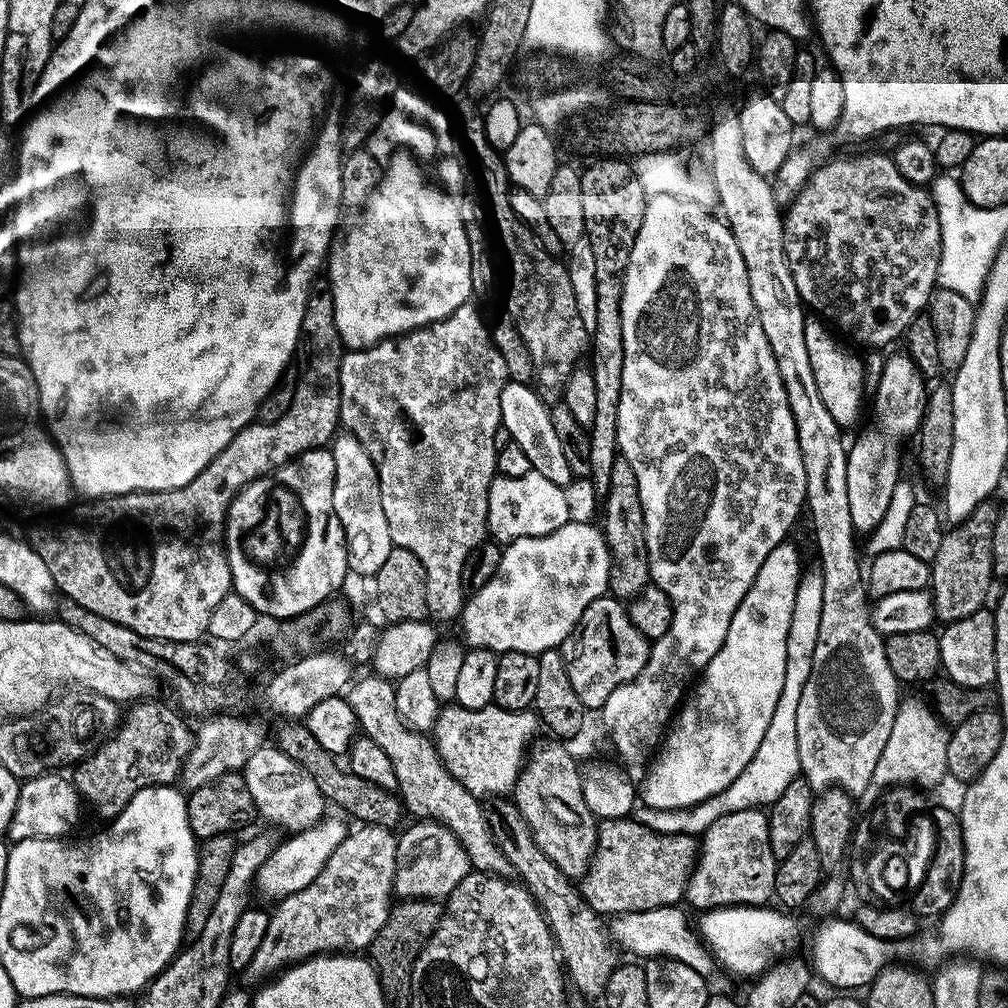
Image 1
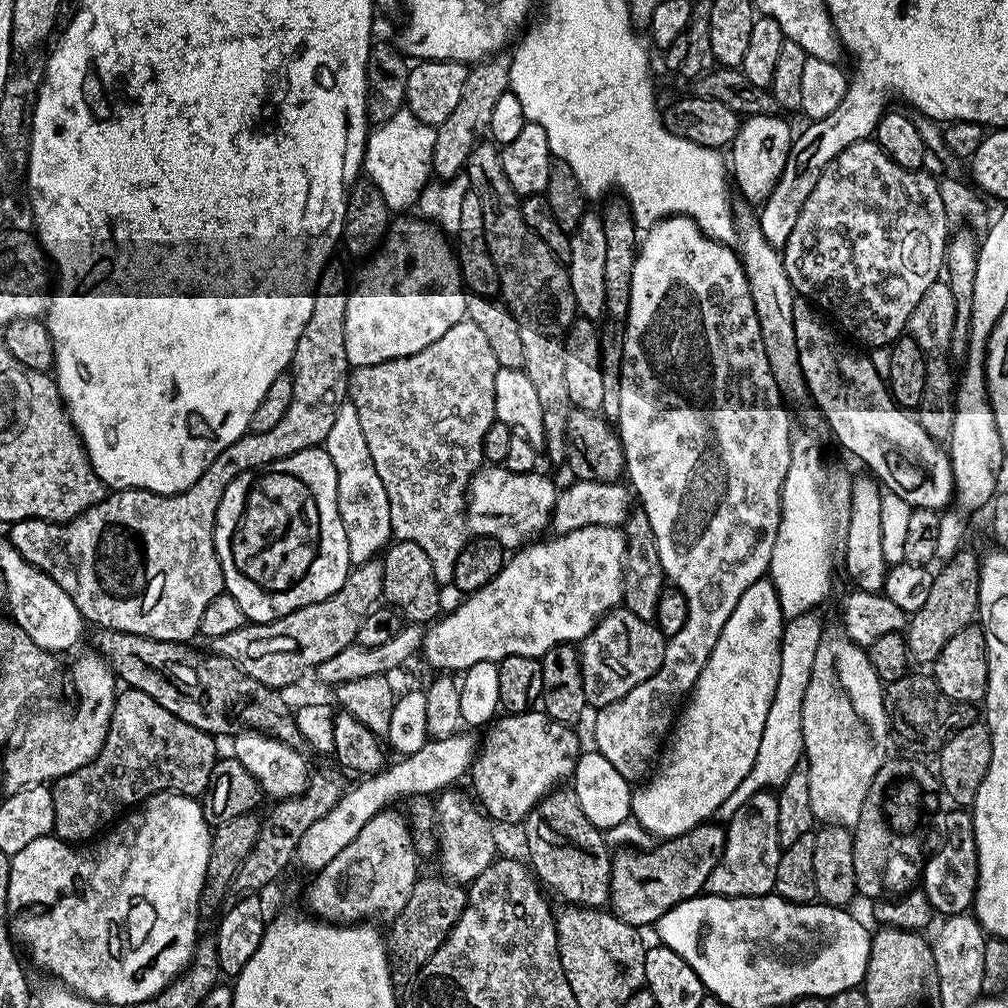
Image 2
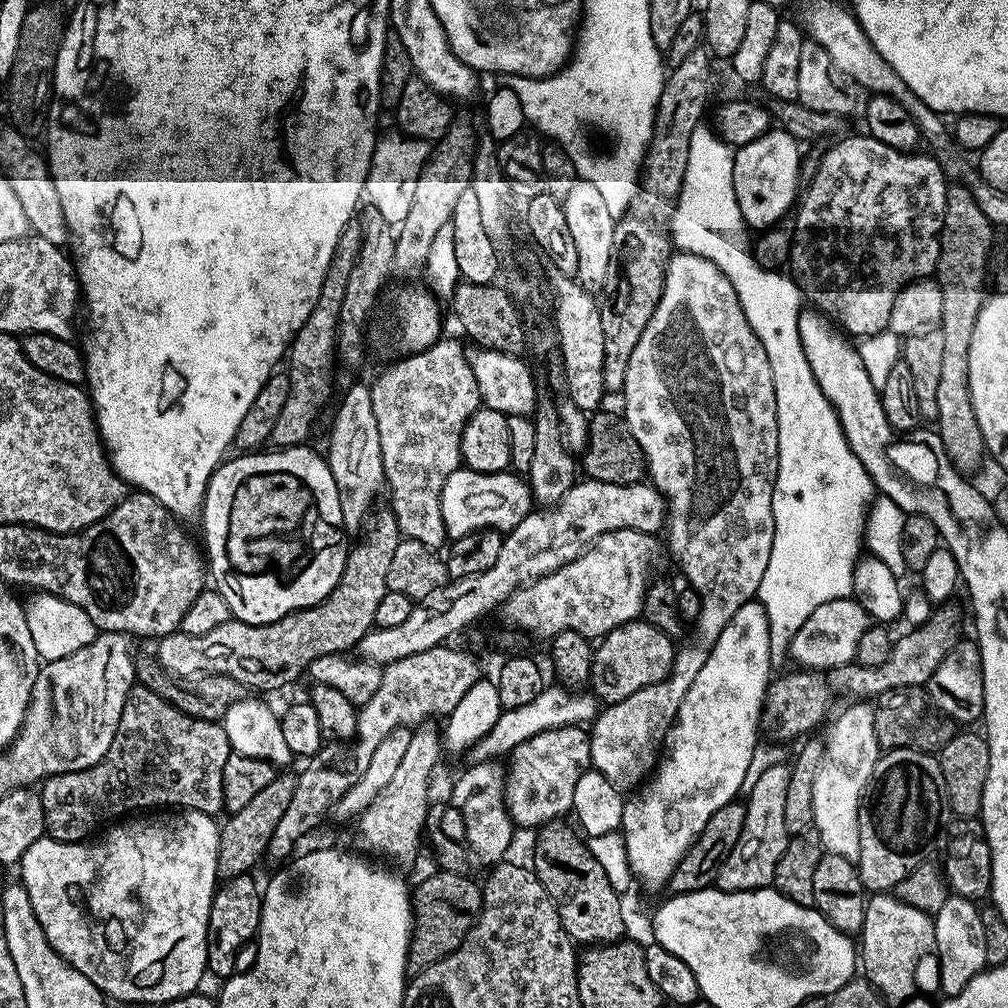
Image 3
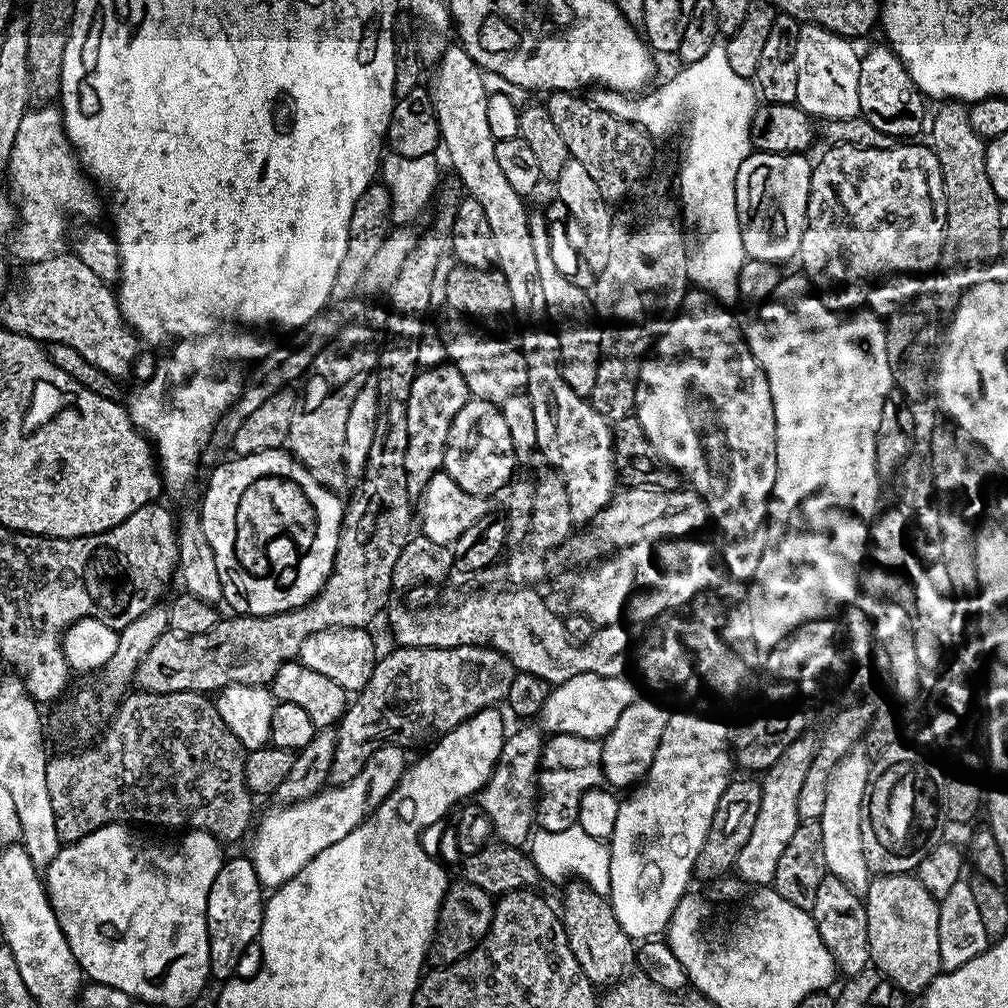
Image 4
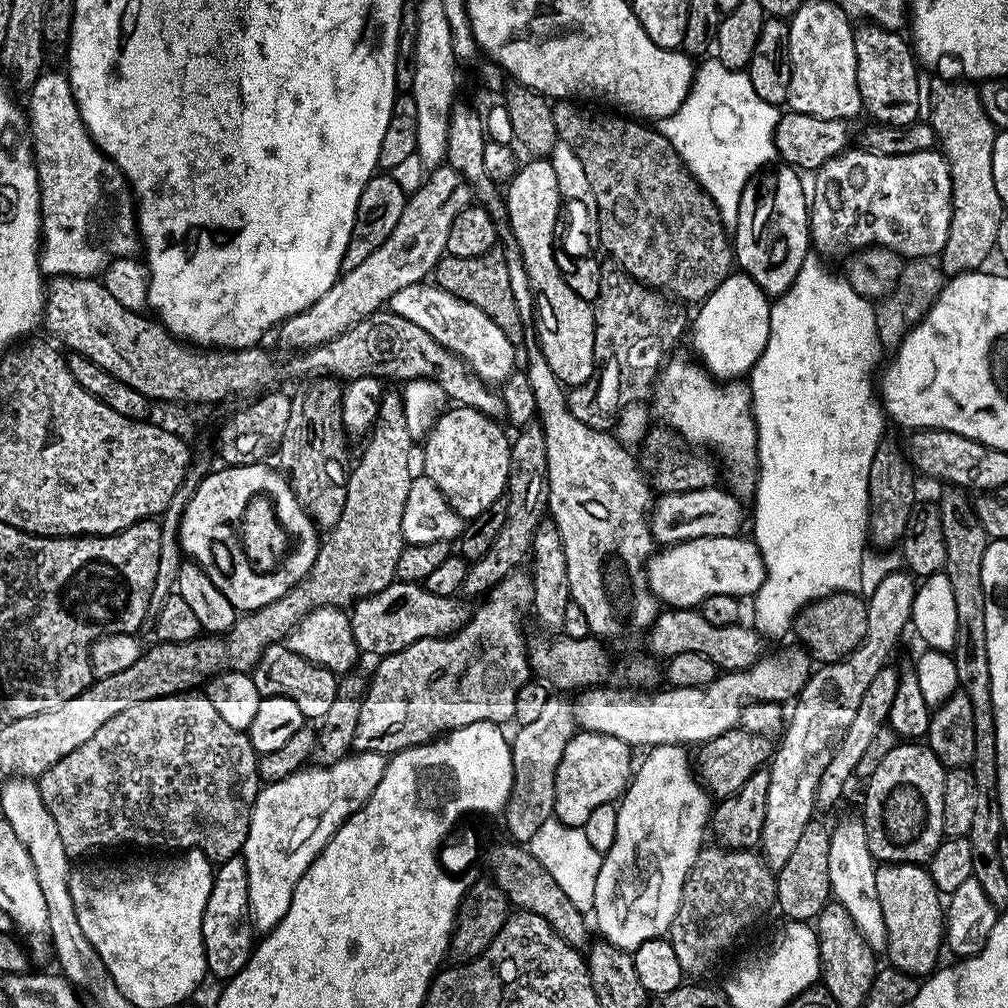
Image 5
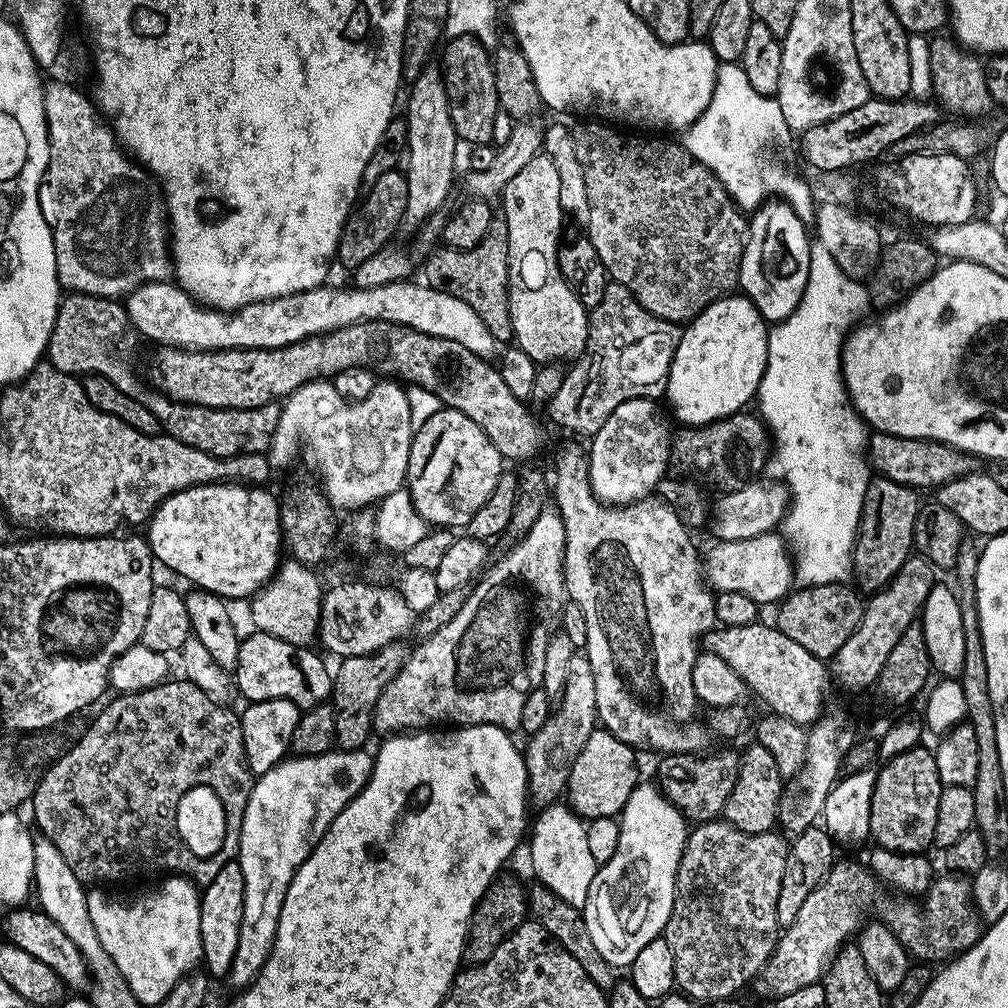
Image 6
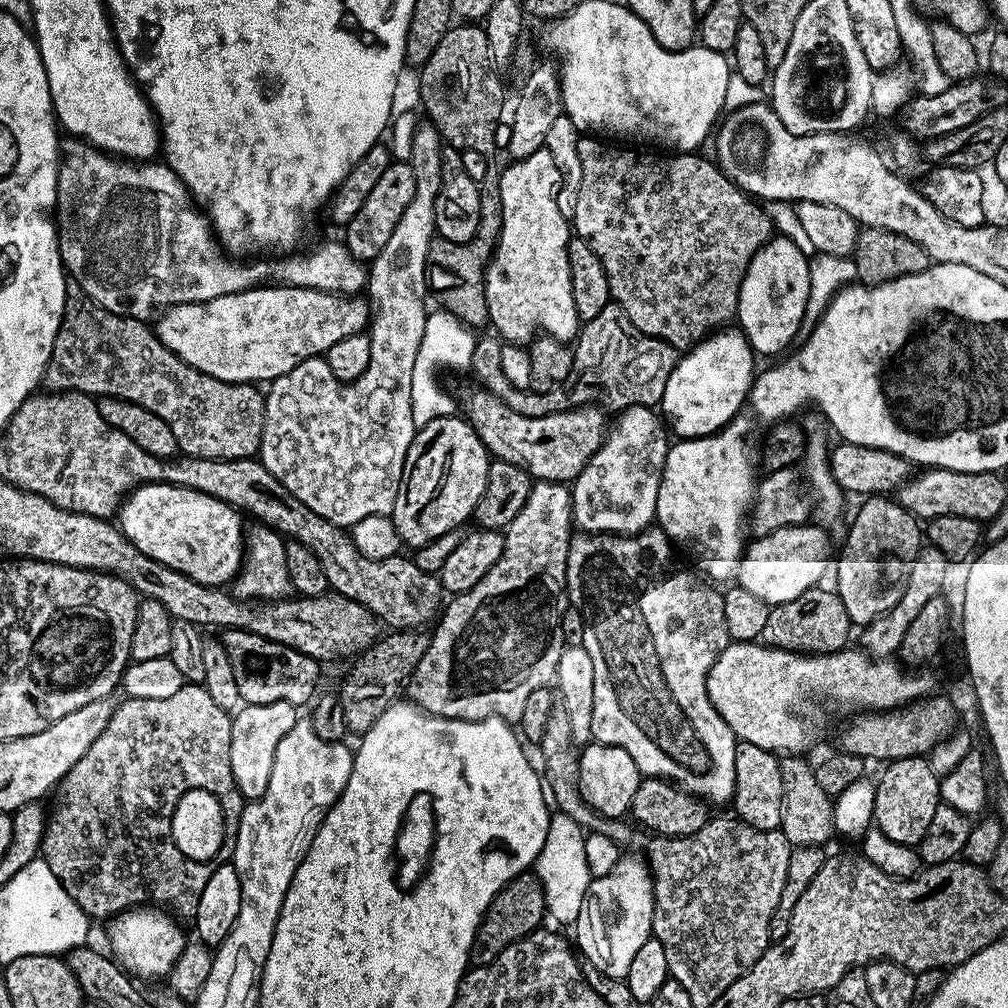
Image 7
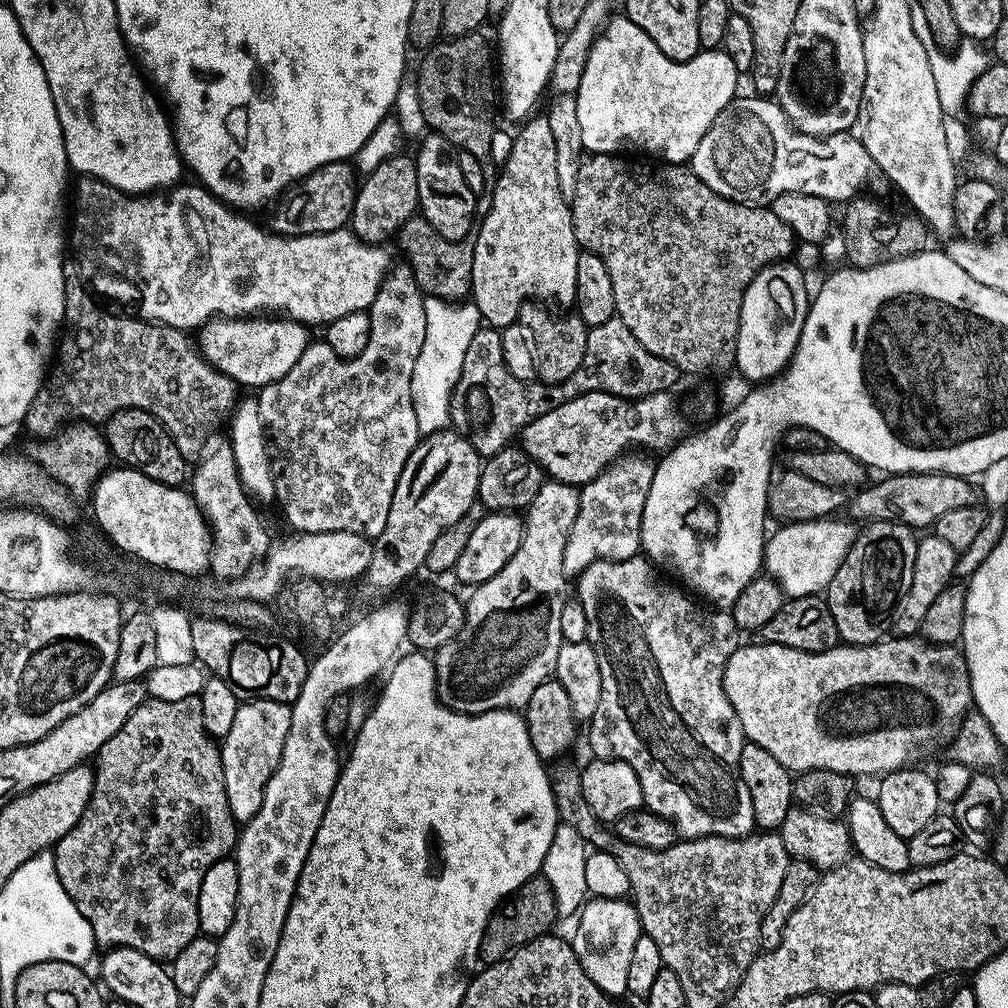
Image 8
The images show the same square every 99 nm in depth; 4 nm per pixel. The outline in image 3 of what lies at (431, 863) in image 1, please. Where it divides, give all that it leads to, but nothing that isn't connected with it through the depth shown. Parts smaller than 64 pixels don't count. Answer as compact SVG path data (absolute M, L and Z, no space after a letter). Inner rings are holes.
M481 760L471 765L456 780L452 788L452 800L460 807L464 819L466 847L477 861L487 866L495 866L505 859L508 847L512 844L514 825L512 817L504 806L504 781L506 768L496 760ZM468 839L468 840L467 840Z

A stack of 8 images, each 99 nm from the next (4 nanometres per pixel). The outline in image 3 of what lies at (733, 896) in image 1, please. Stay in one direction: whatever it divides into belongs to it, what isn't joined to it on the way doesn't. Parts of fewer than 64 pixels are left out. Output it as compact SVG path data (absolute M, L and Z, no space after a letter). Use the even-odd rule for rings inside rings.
M784 762L771 766L755 783L752 792L746 796L746 822L742 822L742 834L738 834L734 850L730 850L726 862L720 868L715 887L724 892L753 892L756 888L766 888L772 884L778 858L782 858L790 839L790 834L786 830L786 818L782 815L790 772L791 767Z

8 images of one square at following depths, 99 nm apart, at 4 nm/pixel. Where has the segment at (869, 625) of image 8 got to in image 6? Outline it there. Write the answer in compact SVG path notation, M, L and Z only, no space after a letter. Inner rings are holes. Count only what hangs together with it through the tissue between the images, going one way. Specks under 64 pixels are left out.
M881 475L869 483L860 515L860 529L856 532L856 545L852 547L852 576L861 593L875 594L881 588L887 588L900 573L902 562L913 555L914 522L922 507L922 500L916 496L919 496L917 489L907 488Z

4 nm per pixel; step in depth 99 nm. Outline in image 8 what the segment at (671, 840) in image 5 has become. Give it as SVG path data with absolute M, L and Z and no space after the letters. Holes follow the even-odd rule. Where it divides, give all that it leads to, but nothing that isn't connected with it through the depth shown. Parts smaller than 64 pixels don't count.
M601 896L589 899L578 913L580 929L576 932L574 947L576 957L582 962L582 970L598 985L604 995L620 998L628 992L630 958L634 954L634 942L642 935L636 905L627 899L615 900Z

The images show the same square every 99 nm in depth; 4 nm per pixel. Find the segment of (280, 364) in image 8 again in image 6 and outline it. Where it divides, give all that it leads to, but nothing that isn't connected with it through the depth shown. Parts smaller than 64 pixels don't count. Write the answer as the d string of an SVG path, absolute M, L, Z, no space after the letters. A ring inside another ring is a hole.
M152 280L128 293L126 307L131 327L143 339L145 336L159 346L190 348L194 352L217 352L223 348L285 348L309 340L311 336L337 332L351 324L381 320L453 340L485 358L497 355L494 334L486 330L482 318L478 318L466 302L434 290L424 282L408 283L395 280L393 284L373 288L349 286L337 292L331 292L328 286L321 286L282 298L263 300L231 313L201 304L175 283Z

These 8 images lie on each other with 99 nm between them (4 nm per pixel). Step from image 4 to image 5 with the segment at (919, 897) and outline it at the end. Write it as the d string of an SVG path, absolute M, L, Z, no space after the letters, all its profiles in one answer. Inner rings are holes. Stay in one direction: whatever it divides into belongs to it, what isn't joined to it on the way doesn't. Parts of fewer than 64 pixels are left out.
M881 863L874 874L874 882L878 882L878 903L882 905L882 918L886 922L886 956L892 959L889 960L891 967L917 978L931 976L941 963L940 948L942 952L946 923L946 908L942 903L942 893L934 886L934 878L930 878L927 867L919 864Z

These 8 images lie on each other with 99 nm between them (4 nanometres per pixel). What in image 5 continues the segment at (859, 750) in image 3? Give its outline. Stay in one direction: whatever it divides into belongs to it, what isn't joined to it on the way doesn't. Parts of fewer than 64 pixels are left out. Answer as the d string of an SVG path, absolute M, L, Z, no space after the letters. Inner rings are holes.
M859 819L848 820L831 829L830 882L835 903L840 904L854 918L854 926L866 938L873 952L880 954L887 949L886 922L882 918L882 905L878 903L878 882L874 882L878 864L872 859L866 830Z

